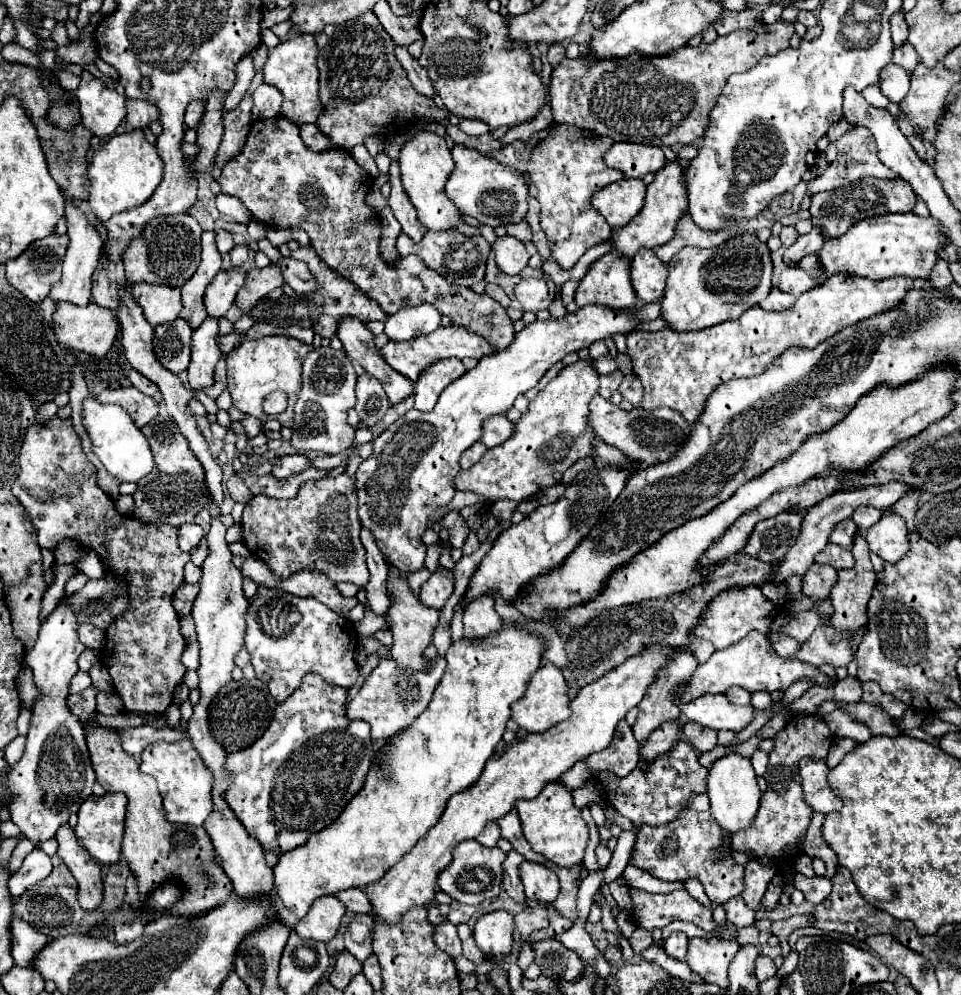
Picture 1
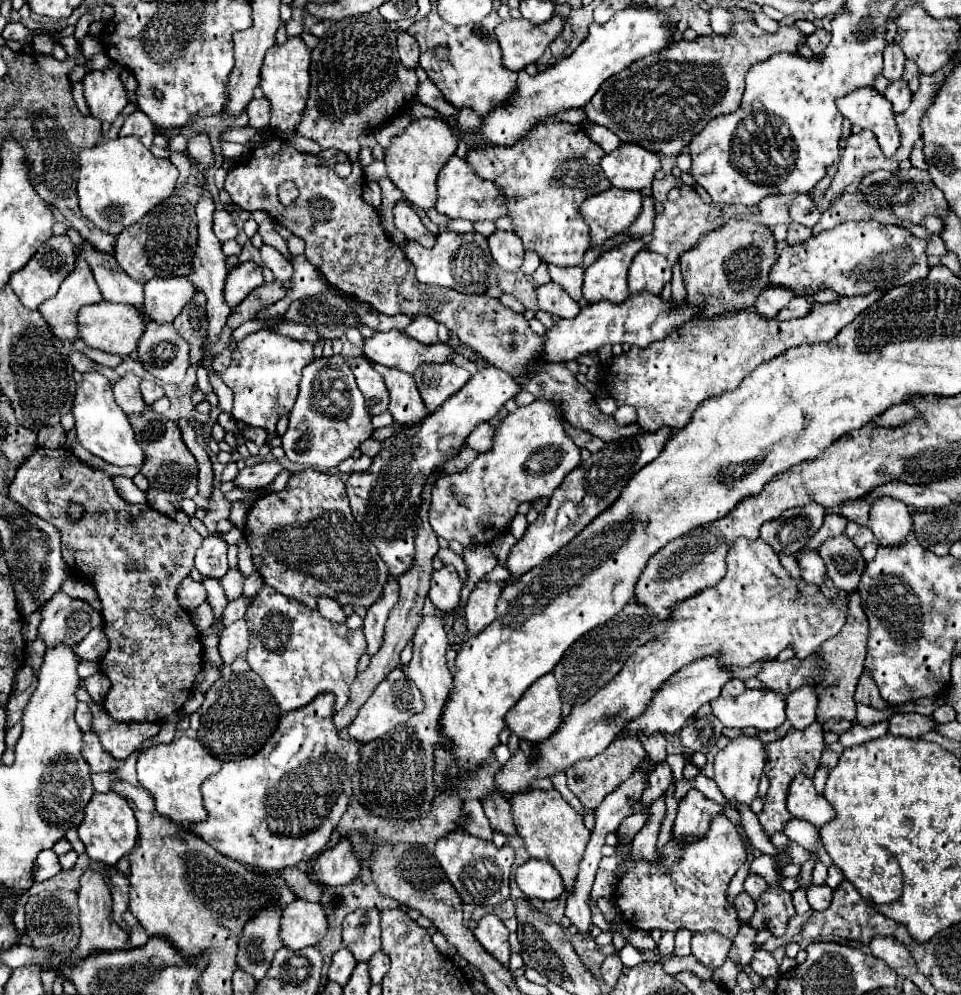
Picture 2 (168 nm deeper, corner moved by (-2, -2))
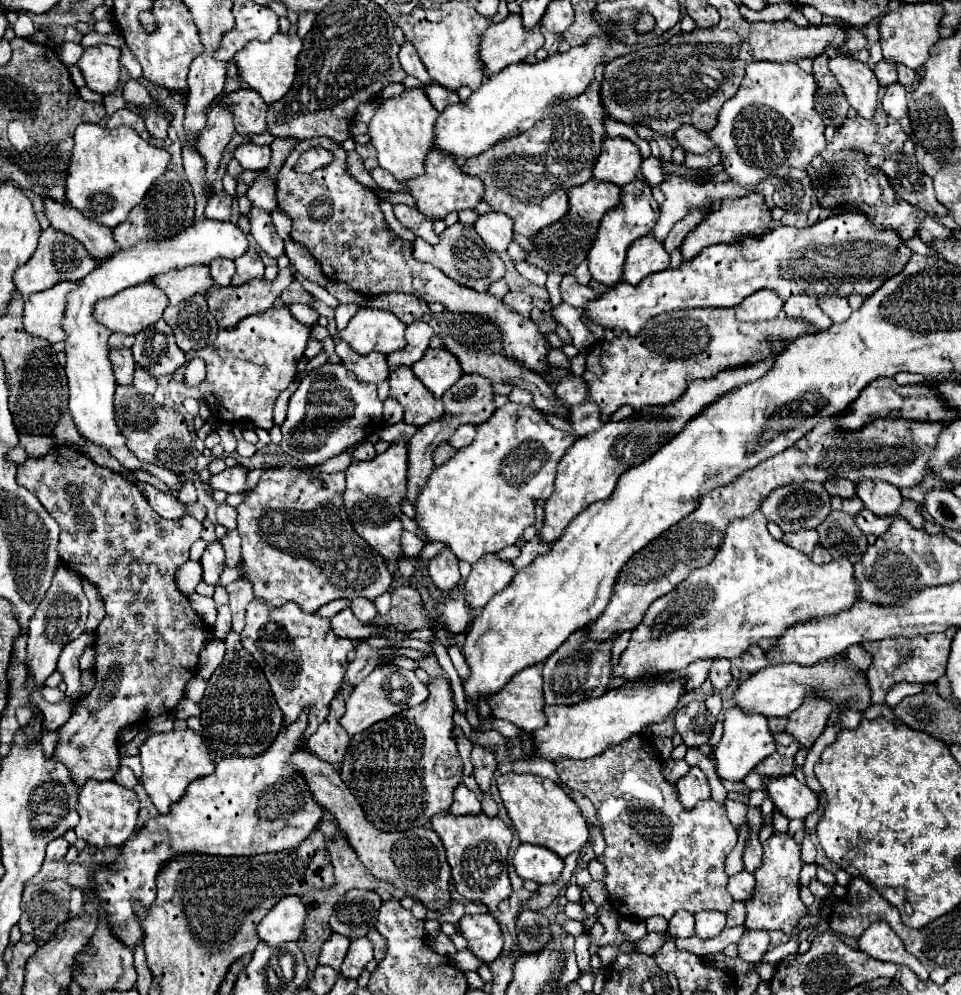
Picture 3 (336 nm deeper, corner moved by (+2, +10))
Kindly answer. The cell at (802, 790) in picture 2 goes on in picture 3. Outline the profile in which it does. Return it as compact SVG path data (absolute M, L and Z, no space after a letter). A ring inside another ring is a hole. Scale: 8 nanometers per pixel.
M793 774L769 780L767 790L769 798L789 820L807 818L807 814L817 810L817 794L807 784L801 784Z

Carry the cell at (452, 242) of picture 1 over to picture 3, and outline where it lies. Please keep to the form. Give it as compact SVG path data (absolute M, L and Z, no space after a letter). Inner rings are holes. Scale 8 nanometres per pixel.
M455 222L453 226L447 226L441 234L439 234L439 242L435 246L427 244L425 240L421 240L419 236L413 242L413 256L419 262L427 262L433 264L435 268L439 268L445 276L453 278L455 282L473 288L477 292L487 292L489 284L503 278L505 274L505 264L503 260L489 248L485 248L483 240L477 236L473 224L463 224L463 222Z

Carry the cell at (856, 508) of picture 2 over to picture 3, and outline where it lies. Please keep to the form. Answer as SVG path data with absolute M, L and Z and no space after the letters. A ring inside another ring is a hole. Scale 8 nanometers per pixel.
M829 480L829 482L825 482L825 490L831 496L841 496L847 500L857 496L857 486L851 480Z

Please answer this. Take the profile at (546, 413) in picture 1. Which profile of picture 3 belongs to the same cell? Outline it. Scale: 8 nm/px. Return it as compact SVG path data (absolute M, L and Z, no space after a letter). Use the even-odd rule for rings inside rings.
M507 402L505 406L497 408L489 420L477 426L477 438L473 440L473 444L457 450L457 454L449 462L437 466L431 472L425 488L415 502L415 520L427 532L431 542L441 540L459 560L475 564L487 552L497 552L509 544L515 544L525 526L533 524L535 500L551 496L555 468L563 454L573 446L573 442L573 434L553 428L545 420L545 414L535 406Z

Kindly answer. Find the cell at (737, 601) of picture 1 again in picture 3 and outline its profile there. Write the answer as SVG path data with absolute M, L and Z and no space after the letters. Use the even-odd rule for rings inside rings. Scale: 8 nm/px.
M753 512L747 518L731 520L721 550L709 566L693 570L677 590L651 604L645 620L631 632L631 640L613 668L613 676L637 680L643 670L649 674L669 674L679 672L701 658L741 658L749 646L763 638L777 640L787 628L799 622L835 616L849 610L855 604L855 592L857 584L853 582L853 564L849 560L841 558L825 566L817 566L809 556L775 540L767 532L767 520L761 512Z

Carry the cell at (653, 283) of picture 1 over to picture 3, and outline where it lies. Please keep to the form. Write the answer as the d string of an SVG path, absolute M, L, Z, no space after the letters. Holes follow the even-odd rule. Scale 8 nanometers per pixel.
M643 236L635 240L627 250L623 278L629 284L639 284L645 276L667 270L669 262L671 258L663 248L663 244L653 240L653 236Z

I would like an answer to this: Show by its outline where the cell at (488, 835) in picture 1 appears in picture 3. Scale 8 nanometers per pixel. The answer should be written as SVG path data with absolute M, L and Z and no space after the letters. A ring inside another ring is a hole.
M459 784L455 792L455 800L451 804L451 814L465 816L465 814L479 814L479 812L481 812L481 804L477 796L465 784Z

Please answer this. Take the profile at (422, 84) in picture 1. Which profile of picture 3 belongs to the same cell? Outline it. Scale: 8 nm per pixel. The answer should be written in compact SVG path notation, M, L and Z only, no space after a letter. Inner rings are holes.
M433 82L433 84L425 86L425 94L427 94L427 98L431 100L431 104L433 104L439 112L441 112L441 110L445 110L447 106L451 106L451 104L457 104L457 102L459 102L459 96L457 96L455 92L449 92L449 90L441 88L437 82Z

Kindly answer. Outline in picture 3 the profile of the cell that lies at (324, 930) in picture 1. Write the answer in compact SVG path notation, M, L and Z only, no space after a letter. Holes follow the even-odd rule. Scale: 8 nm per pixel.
M285 896L279 900L273 910L257 926L257 934L269 946L277 946L289 940L299 940L305 932L307 906L301 902L301 896Z

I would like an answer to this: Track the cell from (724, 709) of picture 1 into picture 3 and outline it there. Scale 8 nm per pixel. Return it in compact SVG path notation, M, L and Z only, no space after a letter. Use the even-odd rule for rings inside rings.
M847 658L815 664L815 666L799 666L799 664L767 666L757 674L751 674L743 682L739 682L731 700L745 714L763 714L767 718L789 716L793 710L799 708L799 704L803 702L803 696L811 694L811 690L817 690L817 694L829 696L839 704L849 700L851 710L865 710L871 704L865 674L861 670L855 670Z

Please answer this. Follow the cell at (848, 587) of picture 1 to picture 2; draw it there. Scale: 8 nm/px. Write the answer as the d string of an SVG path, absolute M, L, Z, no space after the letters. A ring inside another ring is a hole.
M853 592L853 594L849 594L849 616L847 616L845 626L841 628L841 632L837 636L829 638L819 648L821 658L819 658L817 666L821 668L821 674L823 674L821 684L825 690L829 690L819 696L817 718L815 718L819 724L825 724L827 720L841 720L841 718L845 718L849 722L855 720L857 708L855 708L853 694L855 694L857 680L863 672L863 660L867 654L867 636L869 636L869 624L867 624L867 616L861 608L861 596L859 596L859 592Z

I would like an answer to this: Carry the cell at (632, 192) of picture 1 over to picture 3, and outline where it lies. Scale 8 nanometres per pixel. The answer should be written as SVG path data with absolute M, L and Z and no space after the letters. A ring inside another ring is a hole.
M589 180L587 184L581 184L577 188L569 190L569 216L565 220L559 220L553 228L545 228L541 236L537 236L533 252L529 252L529 264L535 264L543 268L545 272L559 272L559 274L571 274L573 268L585 260L601 218L605 212L615 208L621 202L621 188L611 182L601 182L601 180Z

